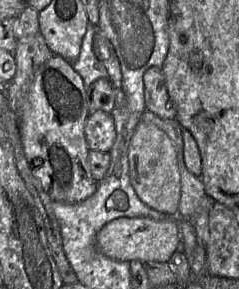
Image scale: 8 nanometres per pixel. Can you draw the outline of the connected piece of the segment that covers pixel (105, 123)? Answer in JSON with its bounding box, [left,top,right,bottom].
[84,110,116,152]

